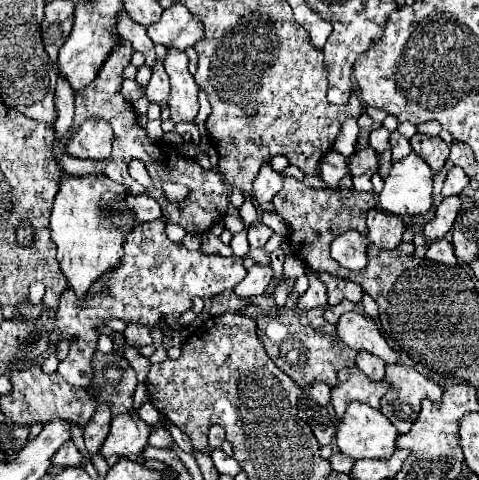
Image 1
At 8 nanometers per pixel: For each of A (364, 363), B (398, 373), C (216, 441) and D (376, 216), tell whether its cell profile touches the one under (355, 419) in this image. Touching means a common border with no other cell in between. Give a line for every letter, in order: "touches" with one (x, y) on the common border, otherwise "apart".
A: apart
B: touches (389, 420)
C: apart
D: apart

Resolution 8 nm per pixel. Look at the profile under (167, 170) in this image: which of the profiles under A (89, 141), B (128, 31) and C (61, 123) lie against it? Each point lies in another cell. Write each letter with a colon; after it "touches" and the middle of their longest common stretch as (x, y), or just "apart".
A: touches (76, 130)
B: touches (127, 41)
C: touches (73, 115)

